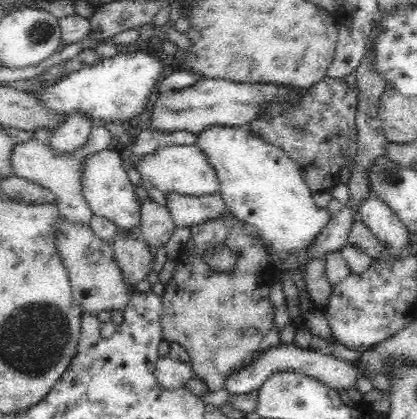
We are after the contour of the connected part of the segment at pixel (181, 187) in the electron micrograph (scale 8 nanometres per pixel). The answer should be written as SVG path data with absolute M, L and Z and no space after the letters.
M195 144L160 147L152 153L141 156L131 156L126 153L126 167L133 164L137 169L142 184L149 184L153 189L164 194L175 194L181 197L194 197L219 194L217 175L205 155Z

